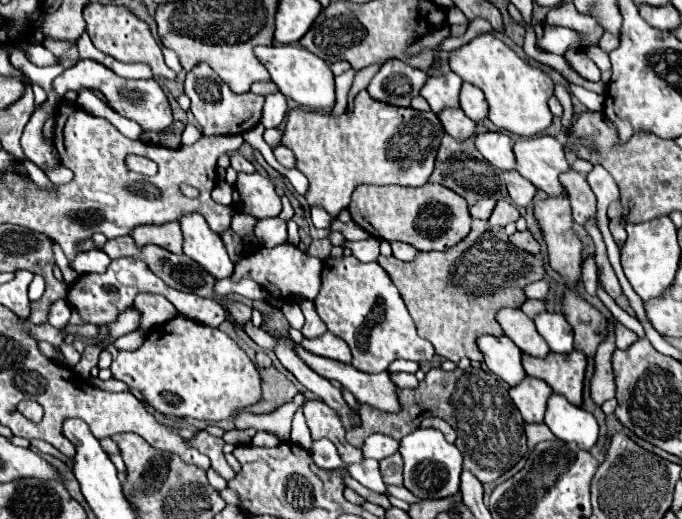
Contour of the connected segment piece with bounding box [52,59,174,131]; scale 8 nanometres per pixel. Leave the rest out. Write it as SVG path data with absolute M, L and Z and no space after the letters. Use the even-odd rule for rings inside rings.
M80 59L80 63L76 67L66 69L60 77L56 77L52 81L52 87L54 87L54 91L60 97L66 95L68 91L80 91L84 87L96 89L96 91L100 91L106 97L106 105L110 109L114 109L118 115L122 115L126 119L136 121L144 131L158 131L158 129L168 127L174 121L170 105L168 105L168 99L162 93L162 89L160 89L156 79L148 79L148 81L130 79L128 81L124 77L118 77L114 71L110 71L108 67L104 67L104 65L100 65L100 63L92 61L92 59Z

